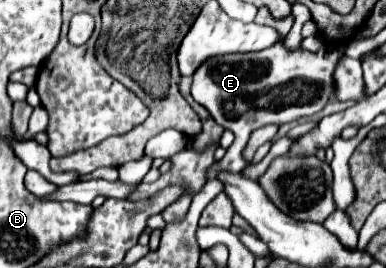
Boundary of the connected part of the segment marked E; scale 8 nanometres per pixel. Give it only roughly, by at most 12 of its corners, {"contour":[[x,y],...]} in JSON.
{"contour":[[342,44],[318,52],[222,54],[192,76],[192,98],[234,142],[312,116],[334,96]]}

